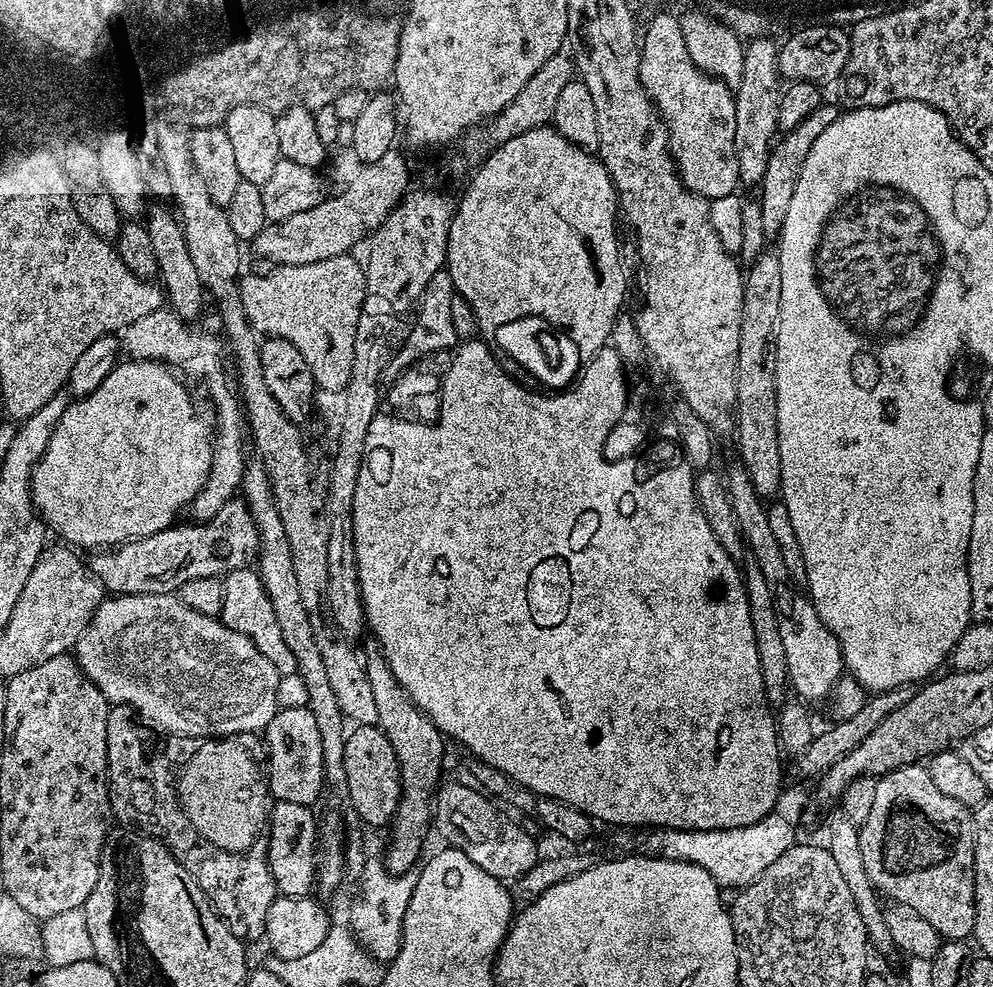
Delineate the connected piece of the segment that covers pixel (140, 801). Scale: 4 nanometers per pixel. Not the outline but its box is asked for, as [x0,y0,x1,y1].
[106,704,277,942]

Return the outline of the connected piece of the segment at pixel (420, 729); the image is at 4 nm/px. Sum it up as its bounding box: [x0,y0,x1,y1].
[364,650,446,874]

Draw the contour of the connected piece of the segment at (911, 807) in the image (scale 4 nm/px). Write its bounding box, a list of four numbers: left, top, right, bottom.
[859,762,976,941]

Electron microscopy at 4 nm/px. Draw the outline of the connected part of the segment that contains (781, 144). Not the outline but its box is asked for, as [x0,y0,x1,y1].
[758,102,842,237]

